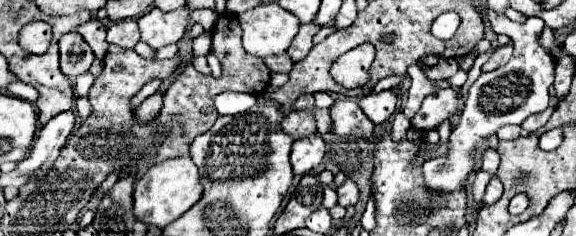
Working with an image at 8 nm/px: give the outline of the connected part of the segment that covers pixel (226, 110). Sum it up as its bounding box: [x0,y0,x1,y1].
[215,93,257,115]

